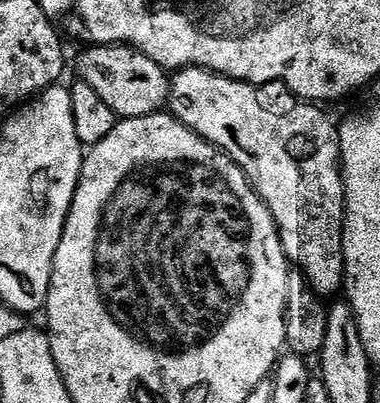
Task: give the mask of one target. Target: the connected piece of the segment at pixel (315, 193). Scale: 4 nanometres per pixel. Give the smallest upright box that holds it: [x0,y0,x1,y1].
[168,67,344,297]

